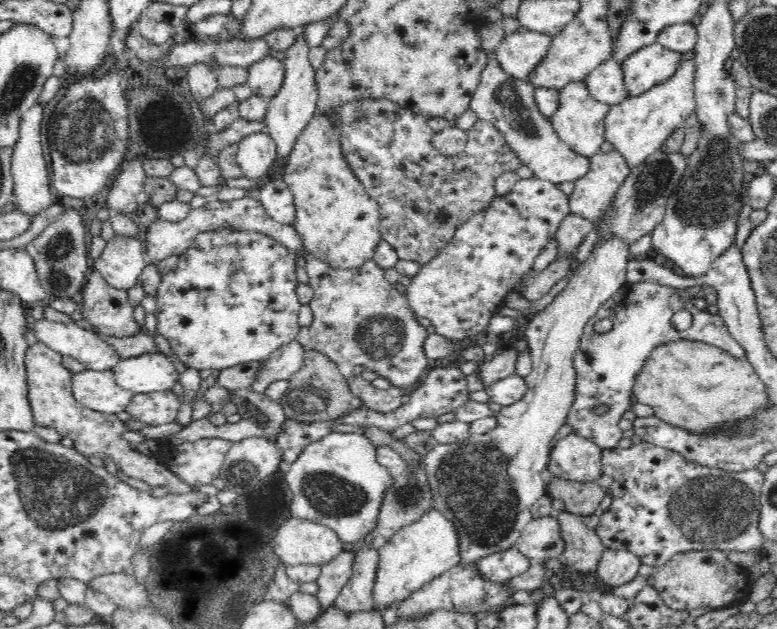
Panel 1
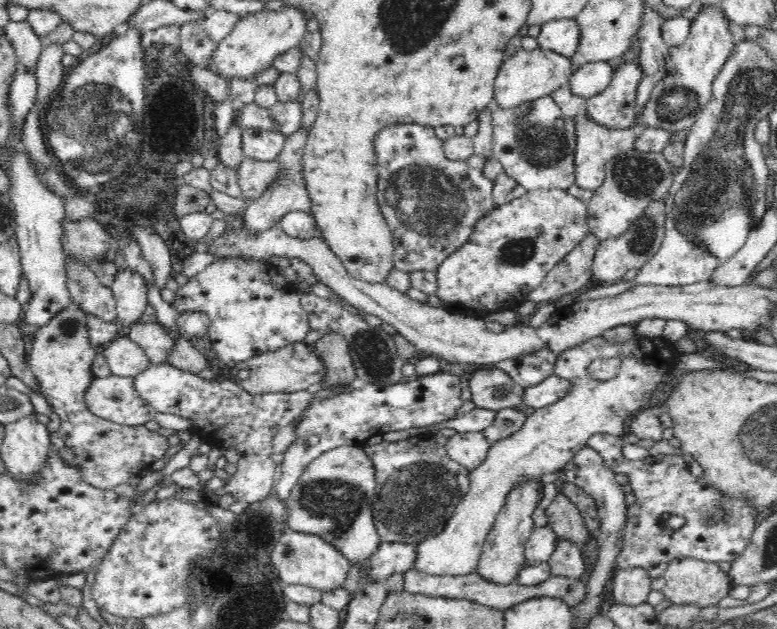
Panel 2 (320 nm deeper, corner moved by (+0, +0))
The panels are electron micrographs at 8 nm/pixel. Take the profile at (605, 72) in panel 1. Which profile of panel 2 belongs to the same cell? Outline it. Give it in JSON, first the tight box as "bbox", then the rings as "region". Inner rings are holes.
{"bbox":[569,61,615,107],"region":[[[609,61],[587,62],[579,66],[569,78],[572,94],[582,98],[582,107],[594,95],[600,94],[611,83],[615,70]]]}

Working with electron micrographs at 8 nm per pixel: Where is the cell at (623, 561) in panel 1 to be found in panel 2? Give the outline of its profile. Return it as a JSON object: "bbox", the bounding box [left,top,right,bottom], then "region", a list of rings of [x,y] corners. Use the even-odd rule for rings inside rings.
{"bbox":[612,568,652,606],"region":[[[643,568],[618,569],[612,576],[612,595],[616,603],[639,606],[647,603],[652,577]]]}

